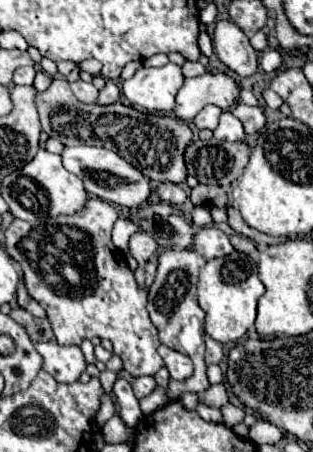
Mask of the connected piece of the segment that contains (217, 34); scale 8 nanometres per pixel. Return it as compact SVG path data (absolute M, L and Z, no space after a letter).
M220 20L214 28L214 48L216 48L216 54L218 58L226 64L226 68L230 68L234 74L238 76L252 76L258 68L258 54L256 50L250 46L248 42L248 36L238 28L234 26L234 22L230 20Z

